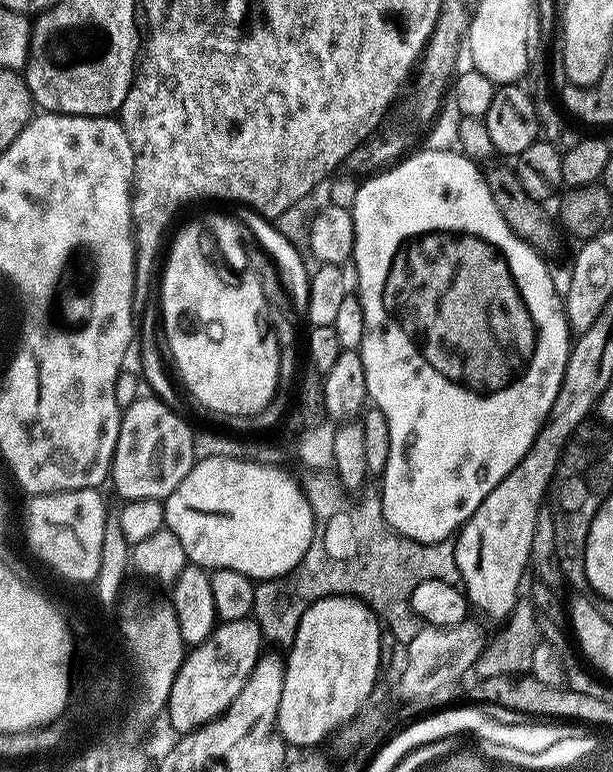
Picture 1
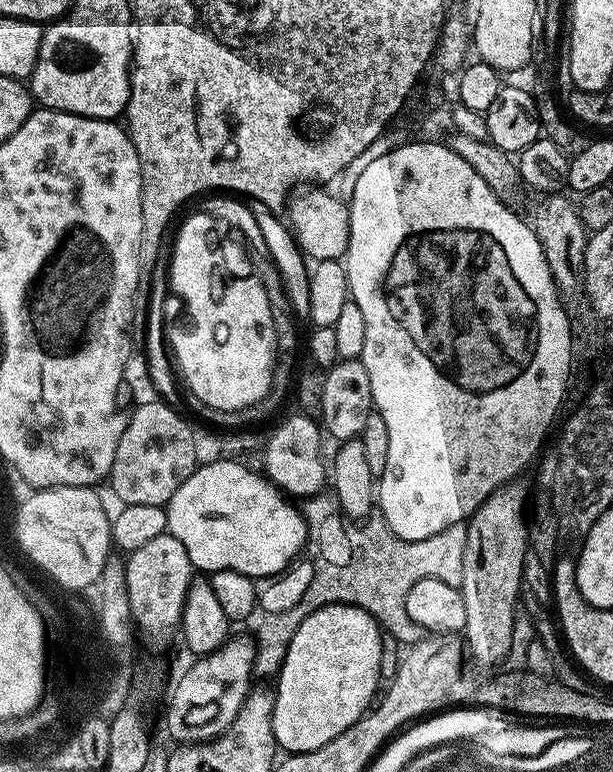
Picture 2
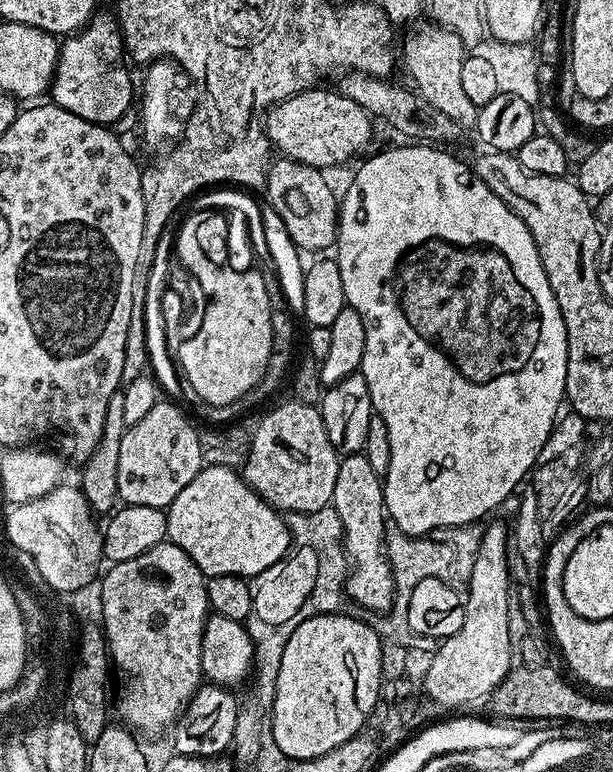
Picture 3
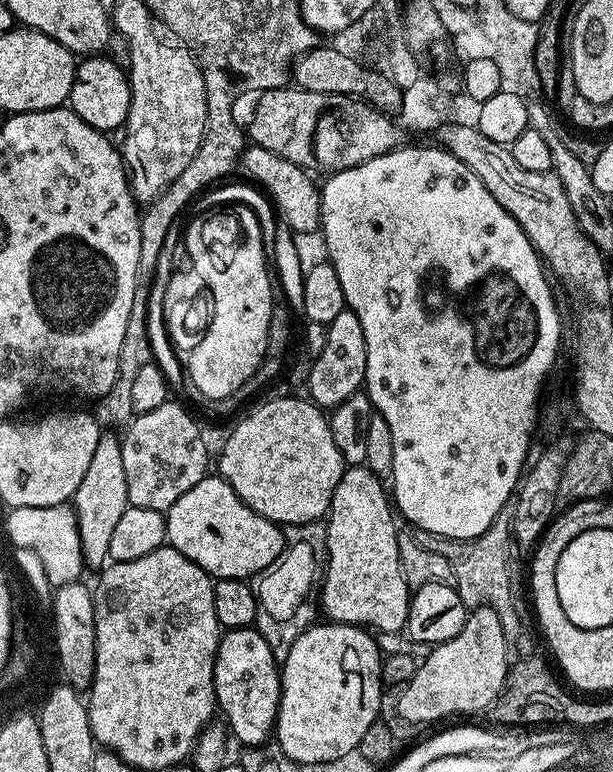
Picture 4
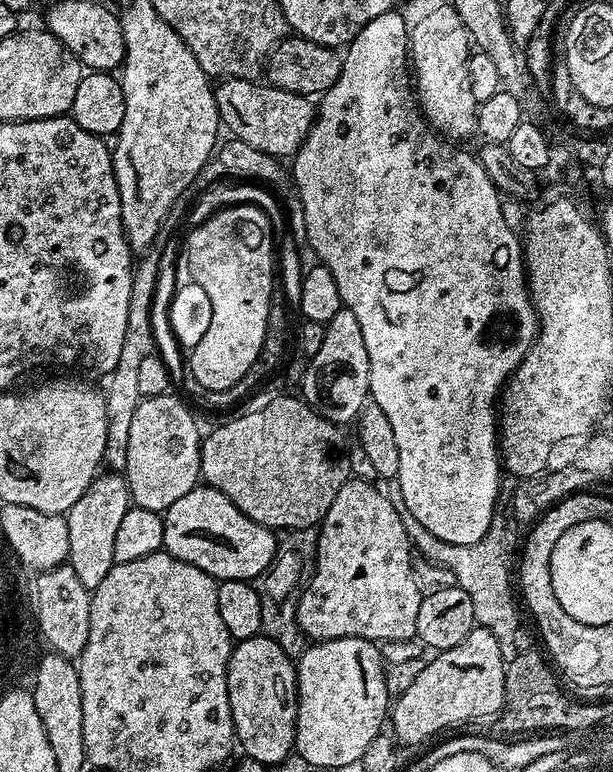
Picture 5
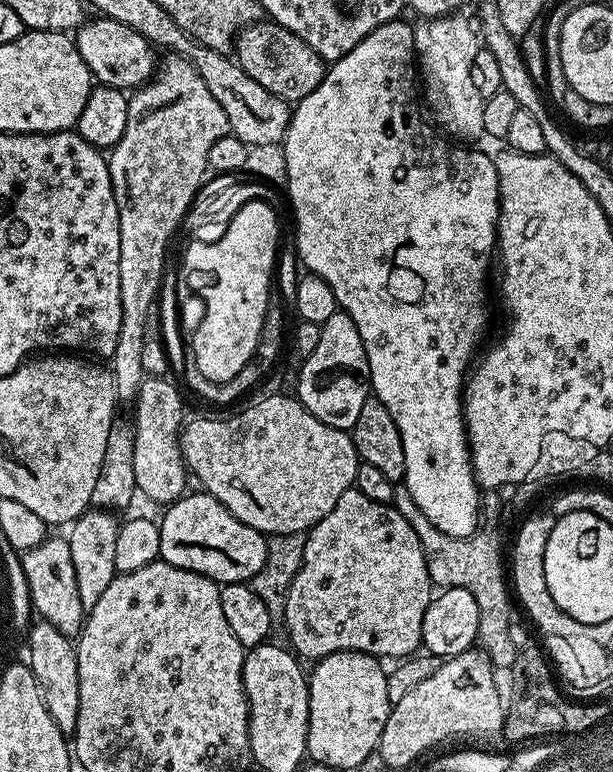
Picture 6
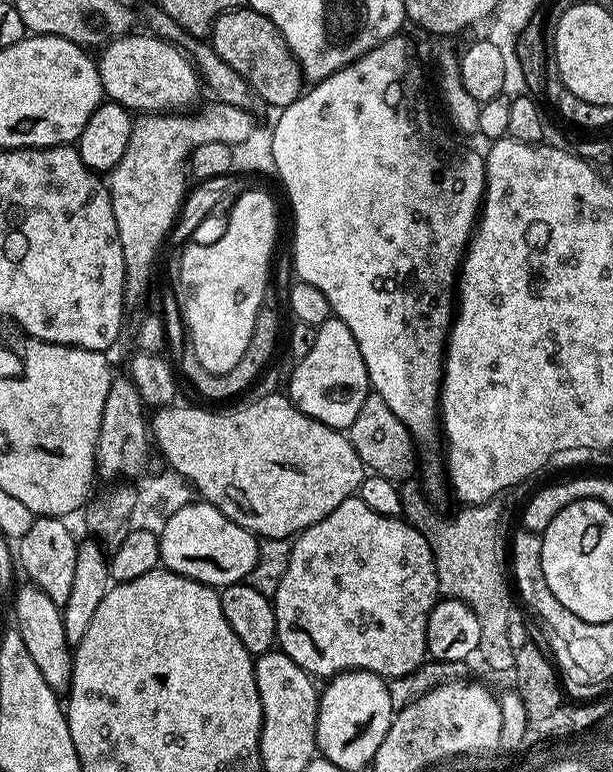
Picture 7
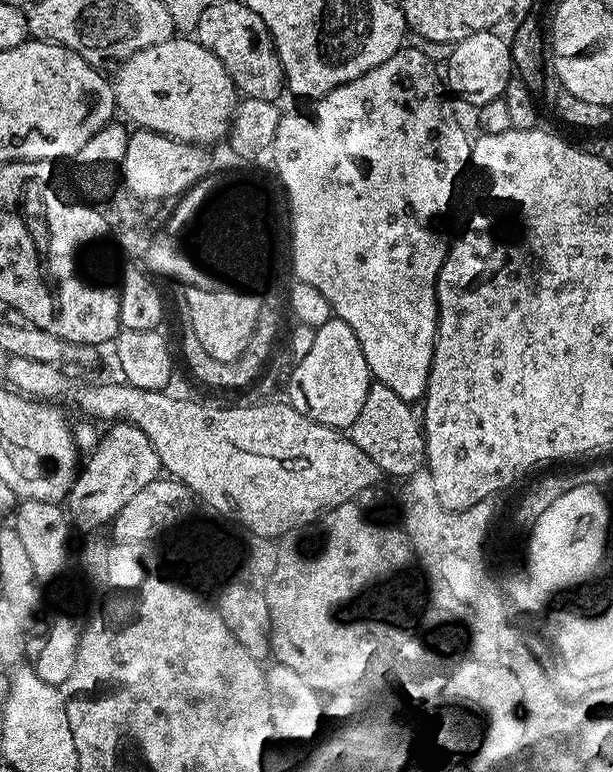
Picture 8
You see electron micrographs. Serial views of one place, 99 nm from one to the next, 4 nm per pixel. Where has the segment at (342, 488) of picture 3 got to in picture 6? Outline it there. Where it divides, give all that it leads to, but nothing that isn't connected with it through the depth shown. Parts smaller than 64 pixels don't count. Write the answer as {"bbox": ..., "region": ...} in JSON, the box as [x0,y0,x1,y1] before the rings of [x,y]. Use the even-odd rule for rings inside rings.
{"bbox":[282,486,434,662],"region":[[[354,486],[346,490],[334,510],[304,536],[304,558],[284,596],[282,626],[288,631],[291,651],[309,662],[335,652],[364,652],[377,658],[411,657],[421,647],[422,618],[434,595],[422,542],[418,542],[419,534],[418,528],[396,506],[370,502]]]}

